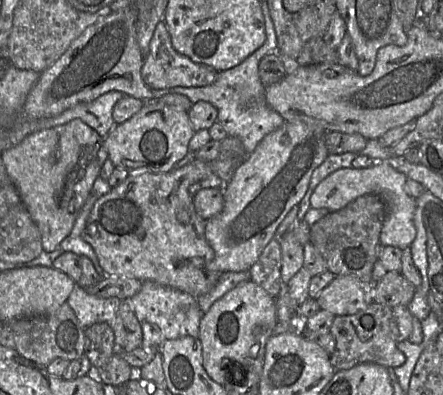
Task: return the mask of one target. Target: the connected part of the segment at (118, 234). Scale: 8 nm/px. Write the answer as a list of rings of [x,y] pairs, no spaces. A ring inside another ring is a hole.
[[[199,159],[169,172],[129,173],[121,184],[97,199],[87,218],[82,238],[94,249],[105,275],[153,281],[195,298],[208,293],[222,273],[209,269],[215,253],[205,237],[206,220],[196,212],[189,186],[211,174],[209,162]]]

